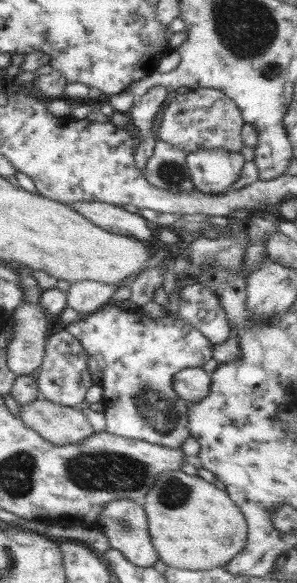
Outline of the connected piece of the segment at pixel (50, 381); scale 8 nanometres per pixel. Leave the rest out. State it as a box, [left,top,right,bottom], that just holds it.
[38,328,93,408]

